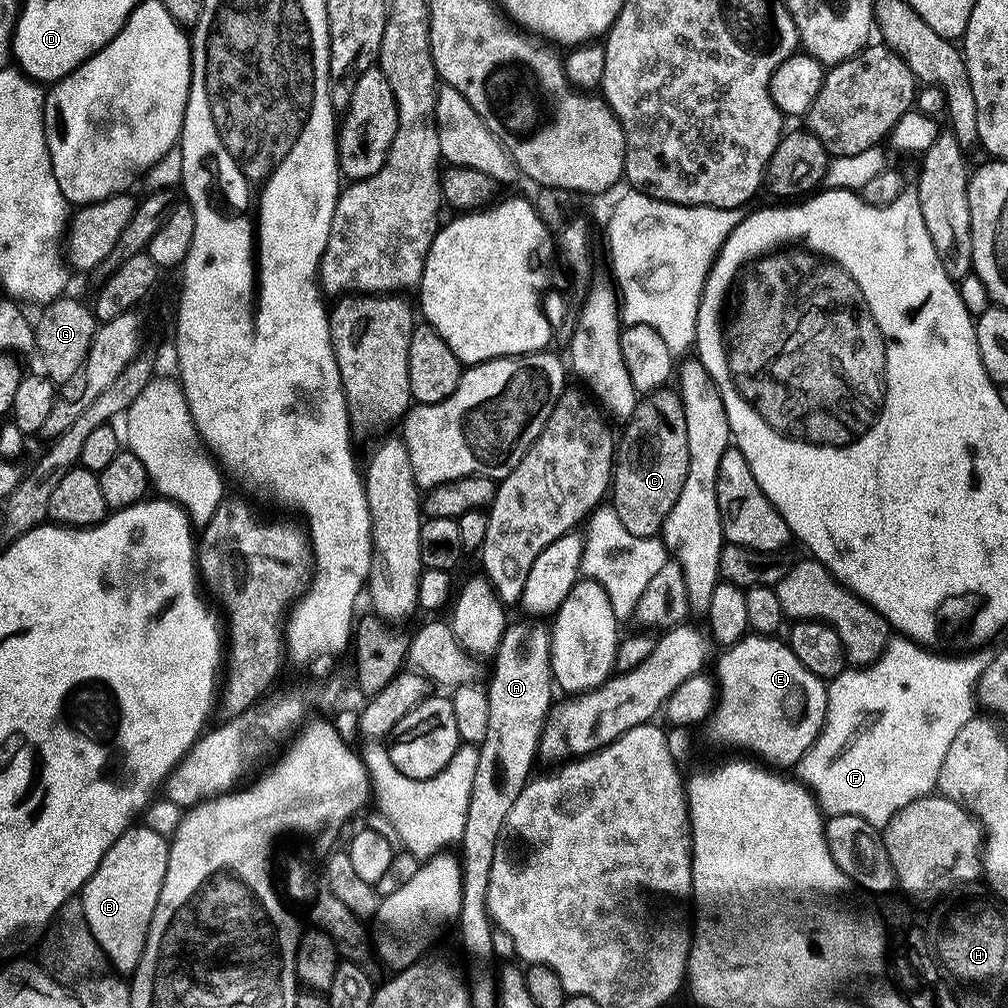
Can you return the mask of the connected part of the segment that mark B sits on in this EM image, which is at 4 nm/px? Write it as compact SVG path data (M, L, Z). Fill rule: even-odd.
M133 826L102 858L102 866L84 887L82 899L86 922L102 946L109 965L117 973L134 974L144 957L154 910L162 898L166 870L170 866L170 840L145 826Z

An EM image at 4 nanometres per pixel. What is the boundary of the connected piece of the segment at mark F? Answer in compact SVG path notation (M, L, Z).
M892 638L875 664L846 671L828 684L828 720L824 733L798 765L799 779L820 801L825 817L857 816L866 818L870 826L884 830L906 806L937 791L942 762L950 754L950 745L958 738L962 726L977 715L978 685L986 660L980 654L939 656L936 652L939 651L929 650L914 640Z

